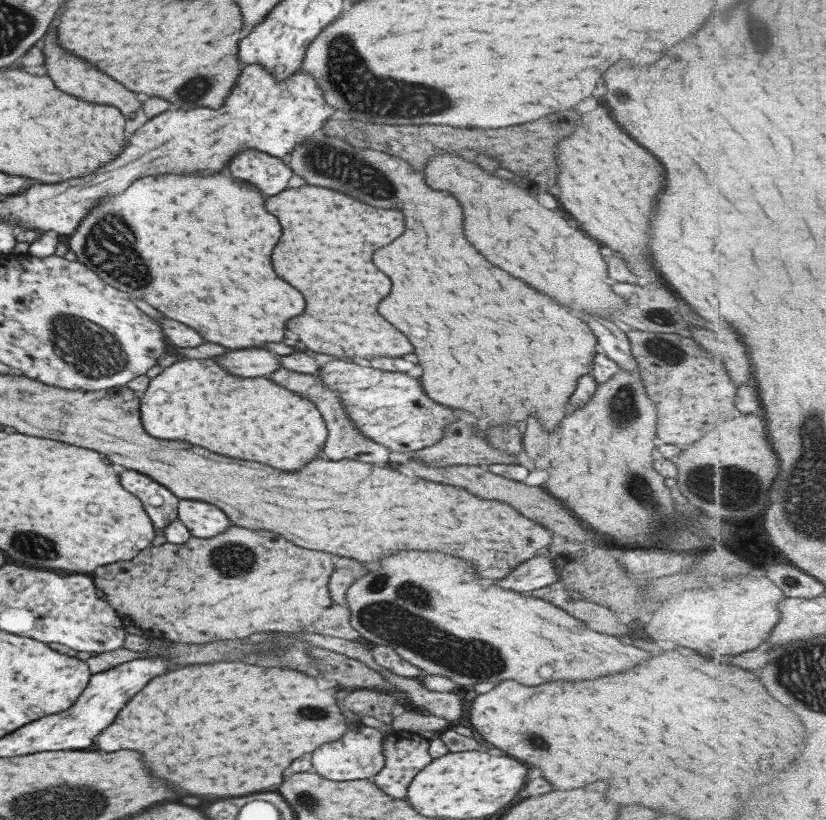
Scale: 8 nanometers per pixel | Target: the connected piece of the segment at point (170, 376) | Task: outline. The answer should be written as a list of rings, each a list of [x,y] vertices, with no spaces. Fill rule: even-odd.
[[[181,360],[163,368],[161,374],[150,378],[143,397],[138,400],[141,424],[153,438],[185,440],[215,454],[253,460],[279,470],[303,468],[326,441],[324,420],[312,402],[289,394],[289,390],[281,390],[281,386],[265,378],[237,378],[225,374],[213,360]]]

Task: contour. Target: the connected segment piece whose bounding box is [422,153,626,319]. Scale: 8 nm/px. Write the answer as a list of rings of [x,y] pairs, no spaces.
[[[445,153],[445,156],[435,155],[431,157],[425,165],[424,180],[425,184],[433,190],[447,190],[453,194],[463,210],[463,232],[467,242],[493,266],[505,270],[513,278],[525,282],[527,286],[535,288],[537,292],[553,298],[561,306],[577,308],[581,312],[594,314],[599,318],[610,319],[614,310],[626,308],[625,299],[615,295],[610,287],[611,281],[608,278],[607,264],[603,262],[601,256],[602,245],[591,237],[585,238],[581,230],[575,226],[571,228],[569,220],[565,220],[561,210],[545,210],[531,198],[527,192],[519,190],[519,187],[513,186],[511,182],[505,182],[503,176],[493,178],[487,172],[479,170],[477,166],[453,156],[451,153]]]

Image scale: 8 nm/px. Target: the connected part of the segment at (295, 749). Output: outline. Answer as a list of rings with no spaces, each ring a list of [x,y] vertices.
[[[217,662],[205,666],[183,666],[147,682],[115,716],[107,730],[95,738],[97,750],[121,748],[143,754],[151,774],[197,796],[243,796],[267,790],[281,782],[281,772],[291,760],[315,750],[325,742],[339,740],[349,730],[333,695],[336,688],[317,690],[311,675],[287,668],[261,668],[243,662]]]

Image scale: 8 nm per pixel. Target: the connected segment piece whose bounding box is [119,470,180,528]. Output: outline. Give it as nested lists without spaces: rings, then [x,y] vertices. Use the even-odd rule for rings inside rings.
[[[125,470],[119,474],[119,484],[123,490],[141,500],[143,510],[147,512],[153,528],[164,528],[176,519],[176,506],[180,500],[157,482],[133,470]]]

